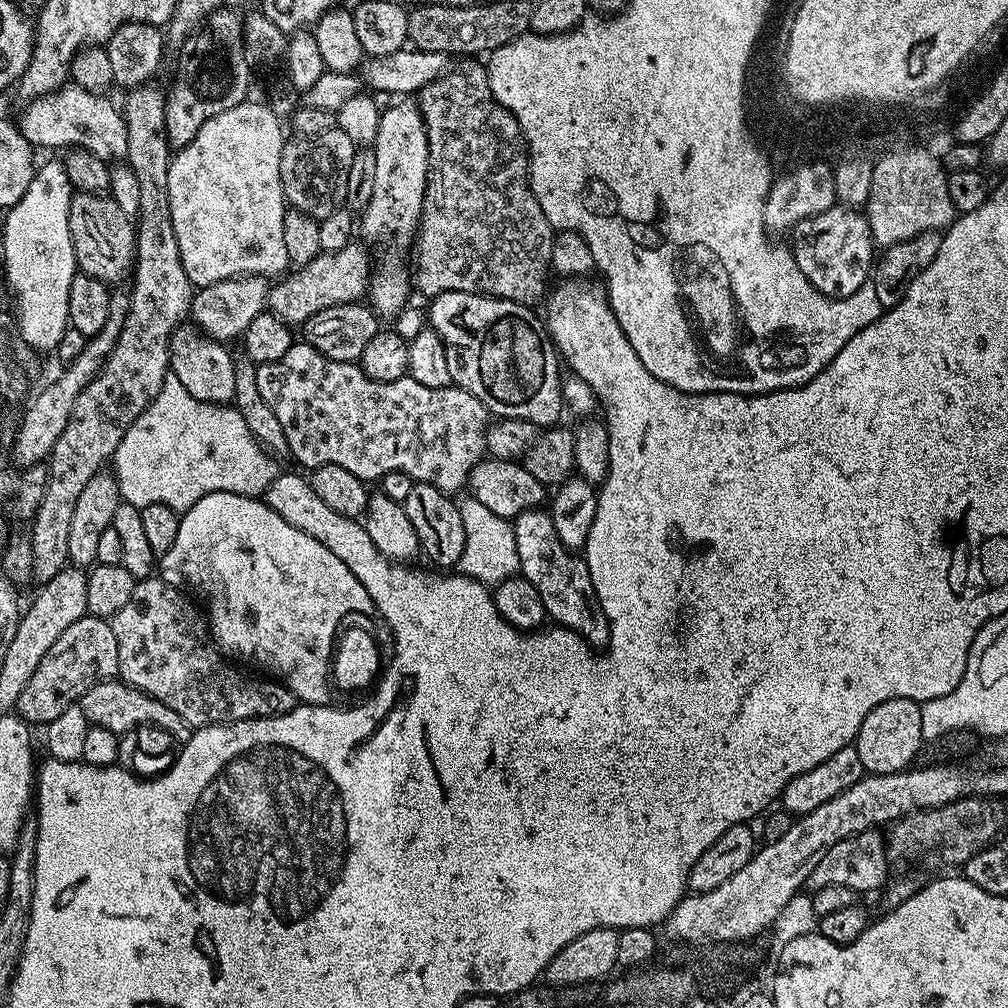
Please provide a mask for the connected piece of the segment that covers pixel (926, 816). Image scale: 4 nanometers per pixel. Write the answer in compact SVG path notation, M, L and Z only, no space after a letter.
M971 795L941 808L927 808L901 817L886 832L889 861L908 864L911 860L917 860L920 864L963 866L974 853L981 852L986 845L997 839L1001 829L996 804L995 799Z

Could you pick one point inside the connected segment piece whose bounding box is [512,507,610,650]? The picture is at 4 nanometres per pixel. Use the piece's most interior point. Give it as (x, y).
(562, 578)

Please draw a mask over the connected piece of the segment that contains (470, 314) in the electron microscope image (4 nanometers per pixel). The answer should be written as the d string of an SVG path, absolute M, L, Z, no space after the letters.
M443 292L431 297L426 308L427 323L441 336L445 346L446 367L451 383L466 390L486 406L496 418L522 418L534 422L544 430L555 425L566 405L562 395L561 363L556 345L548 334L545 321L535 316L527 304L499 300L496 296L482 296L479 292Z

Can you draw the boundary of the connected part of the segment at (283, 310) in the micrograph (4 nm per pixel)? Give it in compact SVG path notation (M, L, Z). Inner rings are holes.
M350 242L337 252L321 252L309 264L297 267L277 279L268 289L266 308L284 324L302 326L311 316L318 314L318 310L330 310L330 306L363 301L368 294L369 279L369 249L363 243Z

